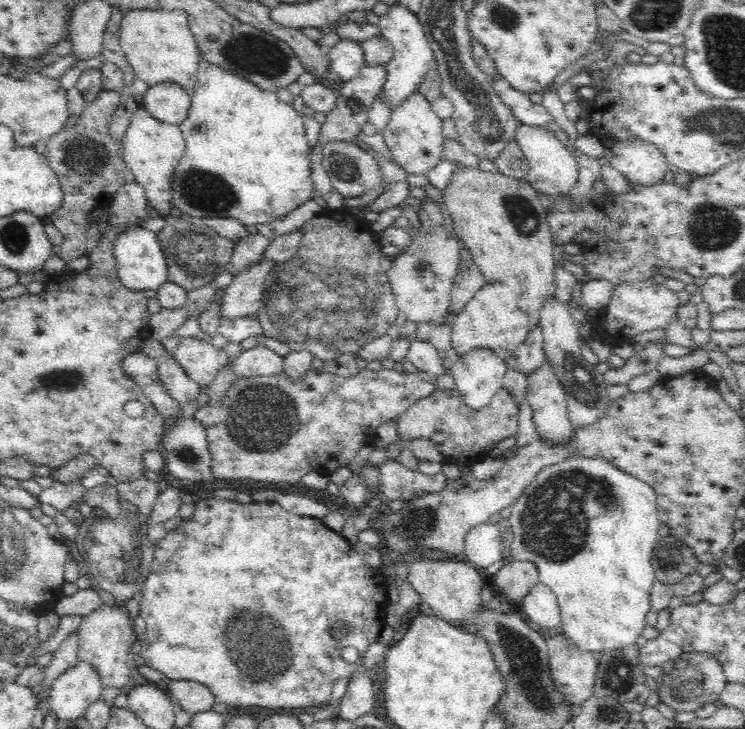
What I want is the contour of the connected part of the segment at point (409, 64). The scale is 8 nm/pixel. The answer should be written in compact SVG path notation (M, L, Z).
M394 4L392 10L380 18L378 26L382 36L388 39L394 47L394 57L386 65L386 76L381 92L387 100L390 110L396 110L400 102L404 102L410 94L416 94L420 84L425 82L425 76L435 60L434 52L429 45L424 29L417 15L407 8Z

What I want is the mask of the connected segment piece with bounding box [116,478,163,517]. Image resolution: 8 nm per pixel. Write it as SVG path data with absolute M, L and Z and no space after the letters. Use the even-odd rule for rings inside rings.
M136 479L120 482L116 485L119 498L130 501L138 510L139 515L149 516L153 511L158 494L163 484L149 479Z

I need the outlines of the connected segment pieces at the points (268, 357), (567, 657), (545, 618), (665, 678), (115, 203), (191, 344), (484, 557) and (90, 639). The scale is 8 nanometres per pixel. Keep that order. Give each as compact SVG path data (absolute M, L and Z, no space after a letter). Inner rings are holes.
M258 344L235 356L232 365L237 378L254 378L282 373L283 360L284 356L278 355L264 344Z
M564 633L547 639L547 643L554 687L576 708L594 692L599 660L592 652L578 649Z
M536 583L524 596L520 611L530 624L537 628L556 628L561 626L561 610L557 596L549 586Z
M708 652L684 653L659 667L661 674L656 680L660 701L671 706L675 711L695 712L706 703L716 702L728 684L720 661Z
M135 180L120 187L109 204L112 225L140 225L152 216L144 188Z
M204 336L182 338L174 357L194 382L205 387L229 360L224 350L212 345Z
M496 523L479 524L469 530L460 557L476 568L488 568L503 558L503 543L503 531Z
M102 603L96 610L82 617L78 628L78 652L79 660L91 664L100 675L103 688L122 688L130 680L130 664L132 653L130 648L136 641L133 619L128 610L121 605L114 607Z

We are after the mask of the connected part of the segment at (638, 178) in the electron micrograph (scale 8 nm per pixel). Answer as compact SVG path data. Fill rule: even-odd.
M645 140L614 142L605 147L605 159L631 183L654 186L670 178L670 164L654 144Z

